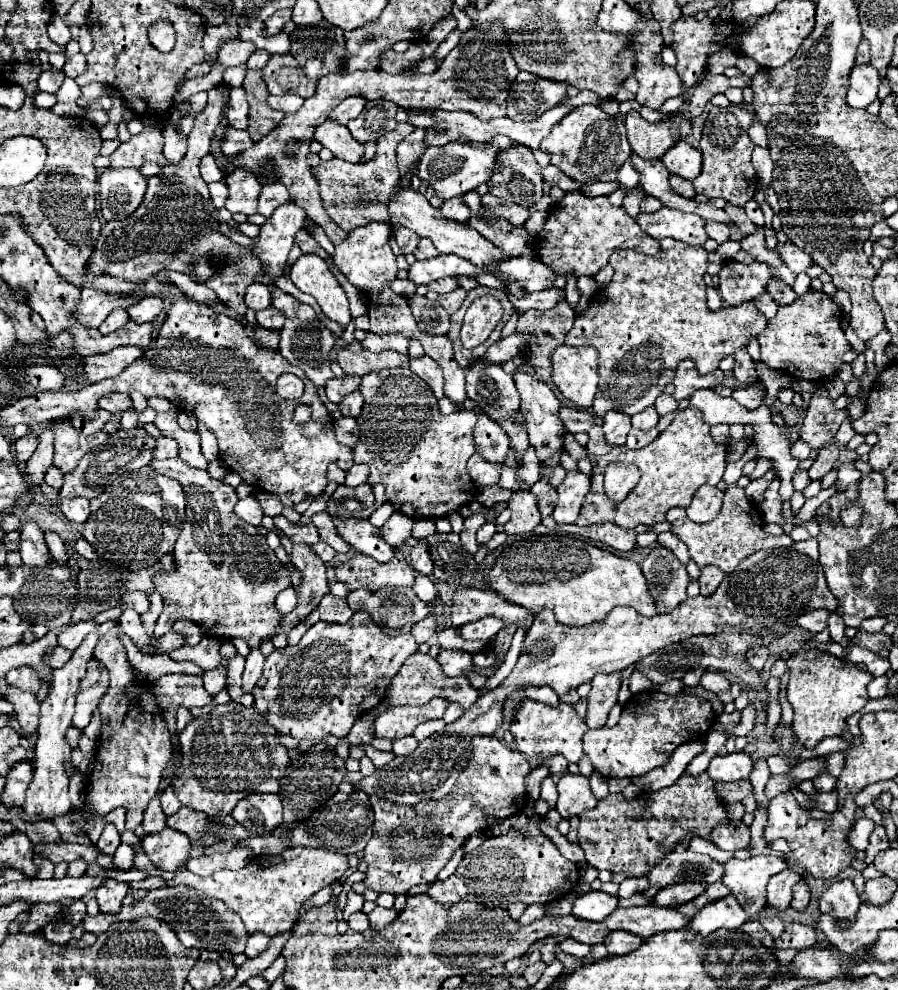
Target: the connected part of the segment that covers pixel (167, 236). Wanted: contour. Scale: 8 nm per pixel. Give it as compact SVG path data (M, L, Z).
M218 86L208 90L208 106L196 118L194 128L188 134L188 152L180 164L162 166L162 178L148 178L148 190L140 208L124 218L122 222L108 222L94 246L94 252L88 260L88 272L92 276L108 274L126 282L148 280L160 270L178 270L192 276L192 260L196 256L214 256L230 258L232 262L214 262L218 274L206 282L208 288L216 290L222 304L228 304L234 312L245 315L244 302L246 286L262 274L260 260L246 248L236 246L230 238L216 232L216 208L210 200L208 186L198 172L198 162L210 152L210 142L214 132L220 128L224 108L228 100L228 88Z

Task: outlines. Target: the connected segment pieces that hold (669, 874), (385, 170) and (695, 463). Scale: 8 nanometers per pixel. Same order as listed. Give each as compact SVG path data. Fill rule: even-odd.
M670 852L656 868L650 870L648 882L650 886L666 888L682 882L698 882L698 884L714 884L724 874L724 864L712 860L706 854L698 852Z
M398 124L392 132L384 134L382 142L378 142L376 158L368 160L366 164L348 164L340 158L318 164L314 178L320 186L324 210L342 230L352 232L354 228L370 222L388 222L388 196L392 196L400 180L400 172L396 166L396 146L412 130L414 128L410 124Z
M686 408L676 414L674 422L646 448L630 450L630 448L616 448L606 444L602 426L592 426L588 430L590 442L588 442L588 458L594 464L594 476L592 476L592 488L582 504L580 516L576 520L576 526L590 526L590 524L602 524L602 522L614 522L622 528L634 528L636 524L652 526L654 522L660 522L666 518L666 512L674 506L686 508L702 484L716 486L722 480L724 468L726 468L726 446L716 444L710 436L710 426L704 424L704 418L696 408ZM610 460L624 460L634 462L640 472L640 484L634 488L632 494L620 504L614 504L608 500L608 496L602 490L602 476L604 468Z

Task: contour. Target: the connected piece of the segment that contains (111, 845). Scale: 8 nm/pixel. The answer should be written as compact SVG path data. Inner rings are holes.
M106 824L106 828L104 828L104 832L102 832L96 848L98 848L100 852L112 856L118 846L120 846L120 834L118 834L116 826L114 826L114 824Z

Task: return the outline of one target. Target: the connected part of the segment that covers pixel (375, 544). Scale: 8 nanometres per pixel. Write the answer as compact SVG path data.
M332 516L332 522L338 530L338 536L342 536L356 552L362 552L378 562L392 560L394 548L380 538L380 530L368 520L340 520L338 516Z

